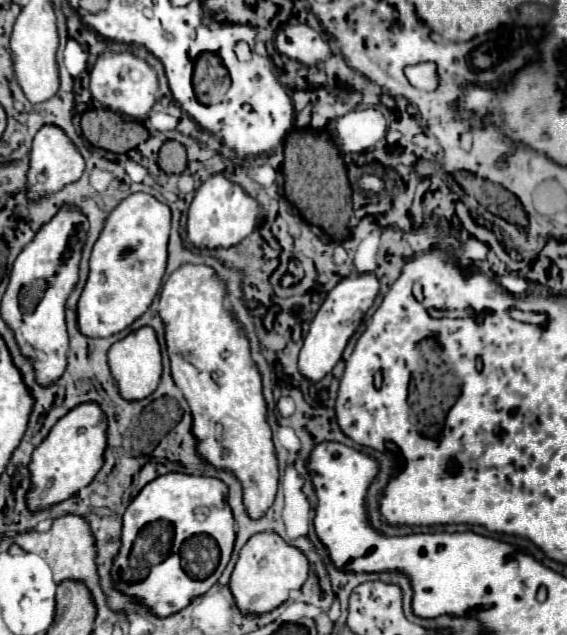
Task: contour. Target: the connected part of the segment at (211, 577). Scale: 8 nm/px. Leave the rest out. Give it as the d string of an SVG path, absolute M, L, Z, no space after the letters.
M166 473L148 483L124 513L122 551L112 565L112 579L114 573L122 579L114 581L116 587L126 595L140 597L160 617L180 611L190 603L190 599L194 599L194 595L206 593L220 579L236 541L236 521L226 497L228 485L216 477Z

